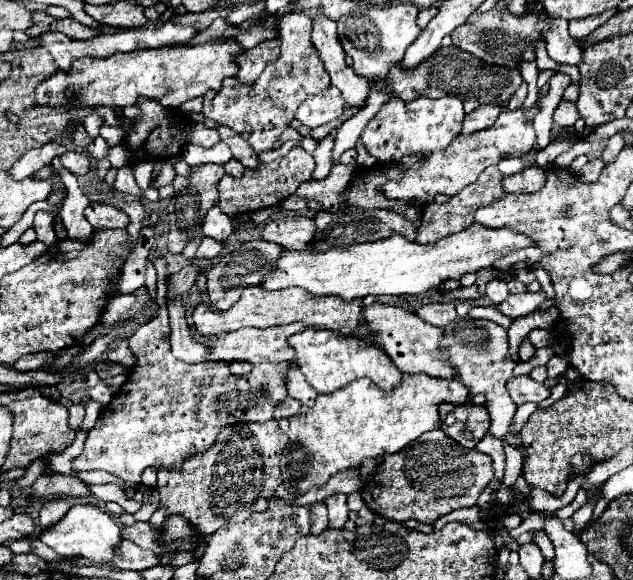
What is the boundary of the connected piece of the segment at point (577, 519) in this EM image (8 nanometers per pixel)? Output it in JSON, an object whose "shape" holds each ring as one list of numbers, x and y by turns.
{"shape":[[600,495,590,499,587,503,585,503,579,511,575,511,575,515,571,517,573,519,573,523,577,525,577,531,591,519,591,513,593,513,593,509,595,509,595,505,600,500]]}

